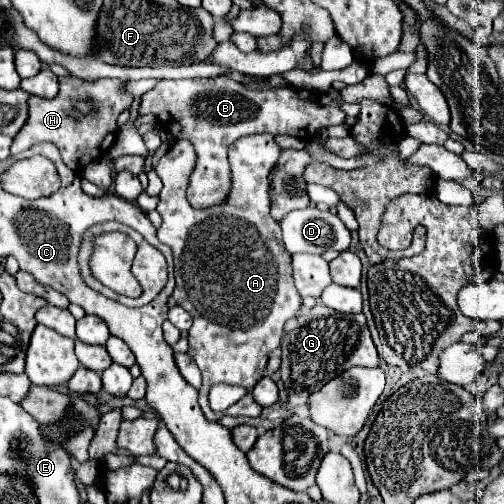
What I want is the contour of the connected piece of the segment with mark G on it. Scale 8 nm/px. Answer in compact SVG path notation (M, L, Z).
M323 304L313 306L307 314L297 318L297 328L283 336L281 350L283 350L281 378L289 394L289 402L267 406L257 418L224 416L219 420L221 425L231 430L240 424L251 424L259 430L259 434L263 434L265 430L281 424L287 416L291 416L297 404L305 404L309 394L313 394L317 388L321 388L341 372L349 370L351 366L369 366L369 368L379 366L379 356L371 340L365 316L341 314Z

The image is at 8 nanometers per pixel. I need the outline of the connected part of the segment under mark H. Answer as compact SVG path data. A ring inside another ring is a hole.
M59 78L59 94L55 98L29 98L29 118L27 124L13 138L11 154L19 154L39 142L53 142L61 150L63 162L71 170L81 172L91 160L105 155L111 148L117 136L117 116L133 102L131 96L121 92L121 86L121 80L111 78L101 78L93 82L81 78ZM77 102L87 102L91 106L91 112L81 114L75 108Z

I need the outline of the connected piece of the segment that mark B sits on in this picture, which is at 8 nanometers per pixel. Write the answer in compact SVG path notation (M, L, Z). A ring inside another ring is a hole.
M229 76L219 78L193 78L193 80L159 80L157 86L141 96L139 114L155 114L161 128L165 128L175 140L189 140L197 152L195 168L189 176L187 200L193 208L207 208L223 202L229 188L229 162L227 148L237 138L257 132L289 134L303 140L315 138L321 126L343 124L345 114L337 104L321 104L309 100L309 92L281 86L253 90Z

